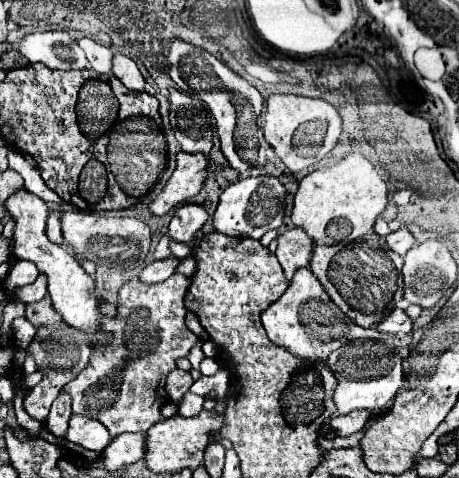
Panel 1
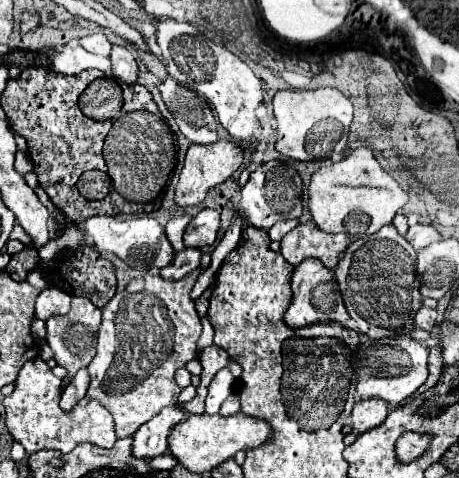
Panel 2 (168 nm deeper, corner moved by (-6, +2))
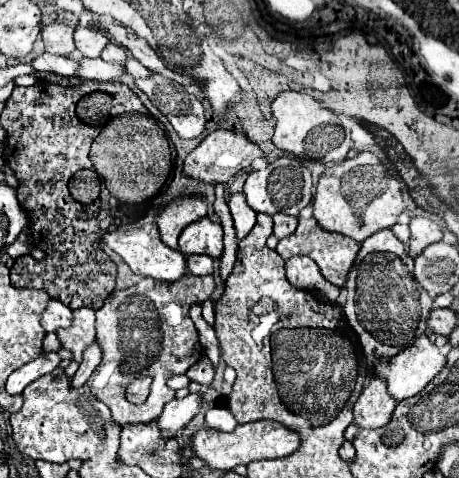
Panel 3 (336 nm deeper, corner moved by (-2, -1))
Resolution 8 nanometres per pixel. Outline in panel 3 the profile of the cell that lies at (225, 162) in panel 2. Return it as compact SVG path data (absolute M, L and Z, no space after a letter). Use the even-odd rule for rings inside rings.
M216 130L216 132L210 132L188 154L188 158L184 160L184 176L196 178L196 180L206 182L206 184L226 184L236 172L244 170L246 166L252 164L254 158L260 158L260 156L264 156L260 152L260 148L252 140L248 140L246 136L234 134L230 130Z

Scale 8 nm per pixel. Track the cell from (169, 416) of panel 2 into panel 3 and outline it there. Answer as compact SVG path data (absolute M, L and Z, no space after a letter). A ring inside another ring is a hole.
M190 394L182 400L174 398L164 406L164 412L160 414L158 428L162 430L162 438L174 438L178 434L178 430L182 430L200 410L200 402L202 402L202 394Z

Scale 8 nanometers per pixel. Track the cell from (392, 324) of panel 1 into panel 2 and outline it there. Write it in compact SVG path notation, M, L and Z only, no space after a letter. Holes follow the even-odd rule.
M422 307L422 309L416 313L416 327L430 331L430 329L434 329L434 327L436 327L436 317L438 317L436 309Z

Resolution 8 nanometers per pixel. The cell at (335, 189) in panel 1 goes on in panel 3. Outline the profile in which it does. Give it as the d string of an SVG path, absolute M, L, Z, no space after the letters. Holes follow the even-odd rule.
M360 152L358 156L330 166L318 178L314 194L314 218L324 230L346 234L356 242L364 242L378 230L396 224L404 210L402 192L398 184L398 172L388 174L386 166L370 152Z

